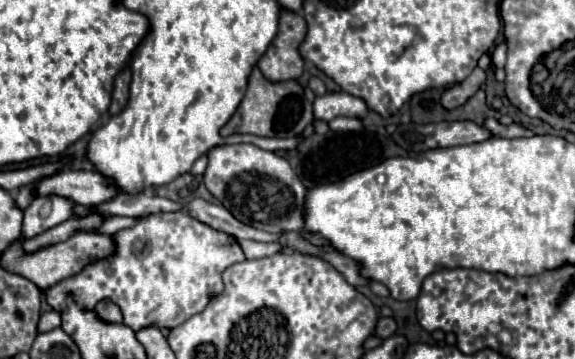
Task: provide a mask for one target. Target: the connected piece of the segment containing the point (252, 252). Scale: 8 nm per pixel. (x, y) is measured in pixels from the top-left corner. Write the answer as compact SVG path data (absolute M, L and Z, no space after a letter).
M241 240L239 246L243 248L247 258L263 258L263 256L275 254L285 248L283 244L263 244L263 242L255 242L255 240Z

